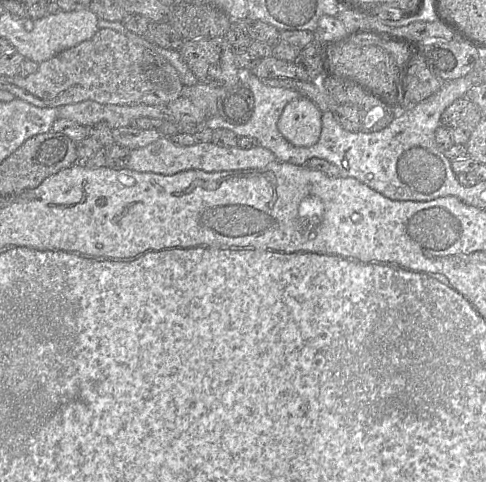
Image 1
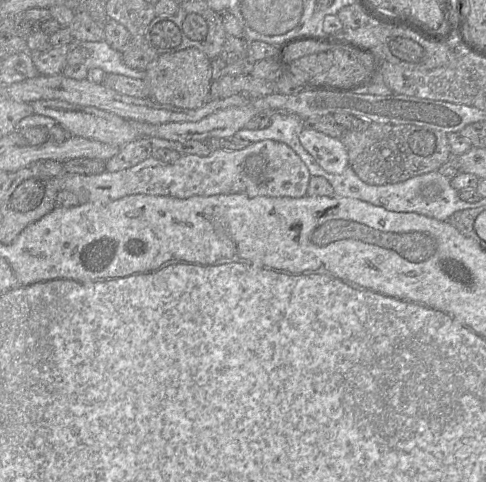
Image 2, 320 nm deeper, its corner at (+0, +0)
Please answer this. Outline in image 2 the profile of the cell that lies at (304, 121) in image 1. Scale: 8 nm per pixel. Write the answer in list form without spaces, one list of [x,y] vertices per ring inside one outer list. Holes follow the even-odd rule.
[[[303,128],[299,133],[299,141],[325,171],[340,174],[348,166],[348,153],[340,138]]]

